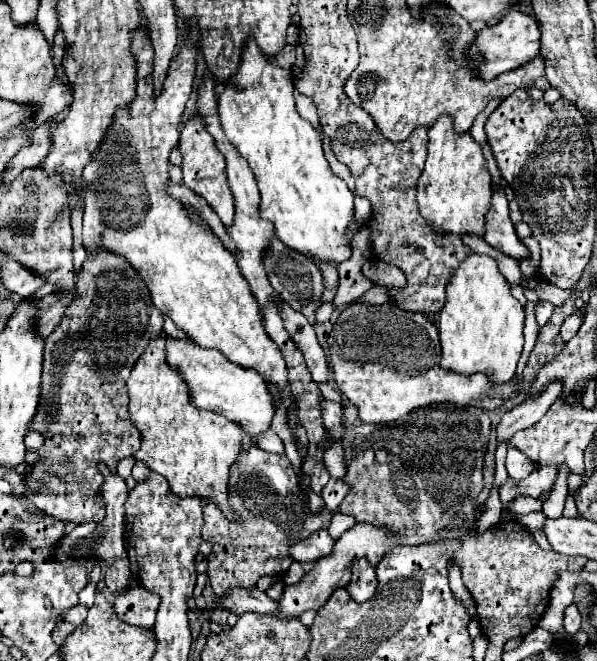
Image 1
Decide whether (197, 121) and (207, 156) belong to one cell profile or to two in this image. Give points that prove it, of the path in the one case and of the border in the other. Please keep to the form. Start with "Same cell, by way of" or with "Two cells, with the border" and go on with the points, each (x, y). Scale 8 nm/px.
Same cell, by way of (188, 135), (208, 152)

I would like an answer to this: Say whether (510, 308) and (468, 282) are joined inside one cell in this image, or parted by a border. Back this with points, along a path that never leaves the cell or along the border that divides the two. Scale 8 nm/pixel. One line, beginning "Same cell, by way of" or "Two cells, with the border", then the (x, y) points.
Same cell, by way of (490, 295)

